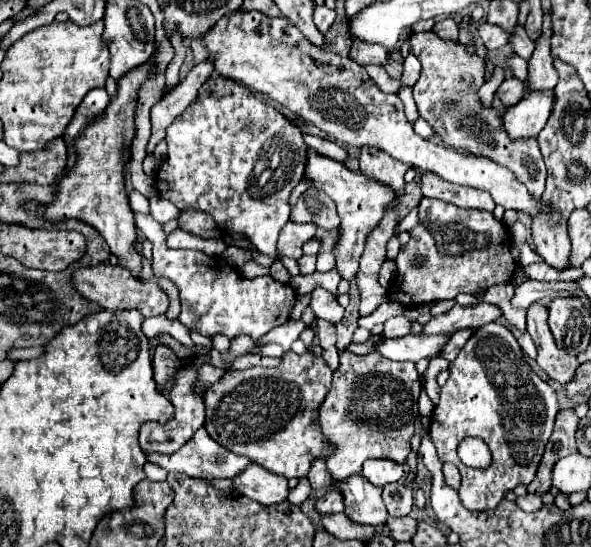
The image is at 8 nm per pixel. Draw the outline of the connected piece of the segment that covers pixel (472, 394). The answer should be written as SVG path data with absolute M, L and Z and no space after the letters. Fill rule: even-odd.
M496 321L472 333L448 371L450 377L440 389L440 401L432 411L428 433L436 445L438 459L456 465L462 475L458 495L464 507L470 511L494 509L506 491L534 479L560 409L558 399L554 389L526 363L526 355L512 331ZM464 437L478 437L490 447L492 463L486 469L466 467L458 459L458 443Z

